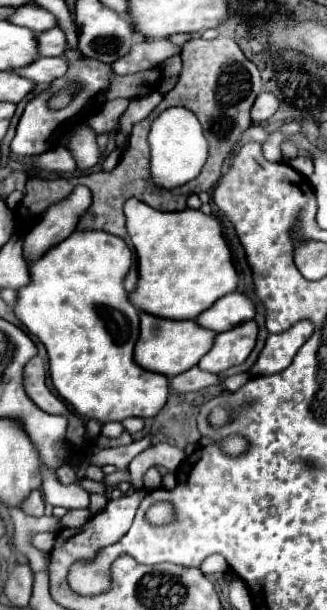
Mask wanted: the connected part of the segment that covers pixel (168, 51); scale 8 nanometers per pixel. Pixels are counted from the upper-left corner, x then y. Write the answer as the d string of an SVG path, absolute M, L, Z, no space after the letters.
M154 39L154 41L142 41L132 45L130 53L126 57L120 57L110 67L116 75L130 75L142 69L156 67L164 63L168 57L180 55L180 47L174 45L170 39Z

